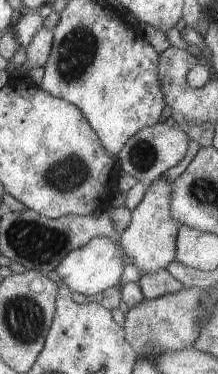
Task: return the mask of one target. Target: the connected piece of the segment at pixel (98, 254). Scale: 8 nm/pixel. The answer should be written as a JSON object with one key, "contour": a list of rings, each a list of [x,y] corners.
{"contour":[[[95,236],[70,252],[65,259],[54,267],[55,274],[59,278],[59,284],[65,284],[72,292],[79,292],[84,296],[100,294],[101,290],[117,285],[121,276],[123,264],[121,264],[121,246],[119,242],[111,242],[107,236]]]}

